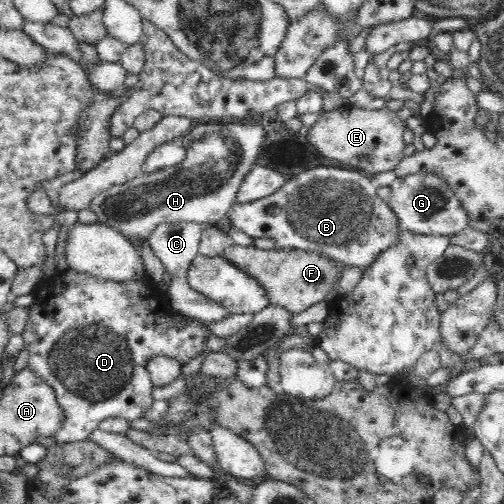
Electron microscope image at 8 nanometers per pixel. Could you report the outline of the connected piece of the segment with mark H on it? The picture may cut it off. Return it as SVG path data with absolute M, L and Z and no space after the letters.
M246 119L237 122L195 123L190 132L179 139L184 145L186 158L176 166L179 173L162 174L162 169L150 174L140 173L134 180L124 184L114 185L96 195L89 209L98 216L98 223L118 230L125 238L148 241L153 231L162 224L177 224L194 222L205 227L220 221L228 209L235 204L235 198L244 177L254 166L254 160L264 142L265 132L258 122L247 122Z

